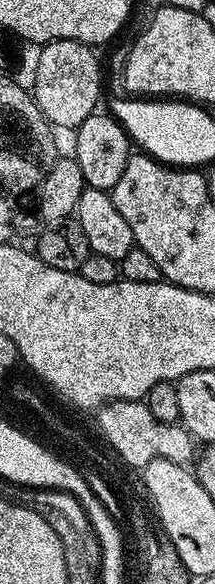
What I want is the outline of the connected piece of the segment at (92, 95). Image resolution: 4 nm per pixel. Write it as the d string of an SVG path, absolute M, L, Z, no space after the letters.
M51 40L49 44L41 45L37 52L38 61L34 64L34 88L32 87L34 103L42 111L44 119L55 129L76 130L80 122L84 122L84 118L88 118L99 107L98 95L102 92L102 86L104 90L103 65L102 68L98 65L98 60L94 57L95 49L91 45L81 44L75 40Z

